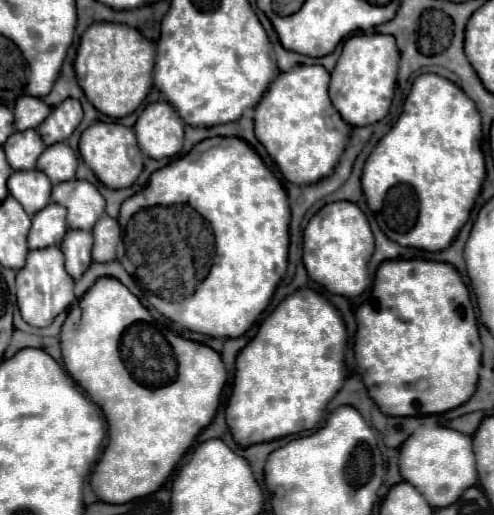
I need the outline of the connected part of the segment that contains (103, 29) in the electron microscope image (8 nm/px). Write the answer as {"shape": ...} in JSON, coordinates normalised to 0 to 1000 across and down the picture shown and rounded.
{"shape":[[[200,43],[184,47],[164,70],[152,113],[152,144],[176,194],[204,221],[221,229],[249,229],[269,221],[302,183],[310,124],[314,85],[298,78],[281,58],[253,47]]]}

